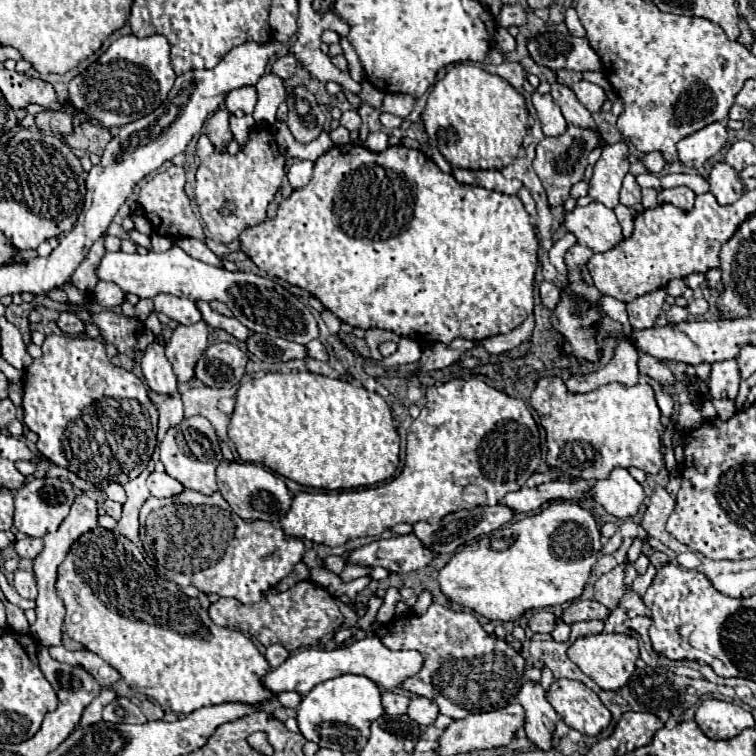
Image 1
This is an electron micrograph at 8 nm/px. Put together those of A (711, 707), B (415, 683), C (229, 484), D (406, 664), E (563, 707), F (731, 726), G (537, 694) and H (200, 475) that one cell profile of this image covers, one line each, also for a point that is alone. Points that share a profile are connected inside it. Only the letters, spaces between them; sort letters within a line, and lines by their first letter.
A F
B
C
D
E
G
H

